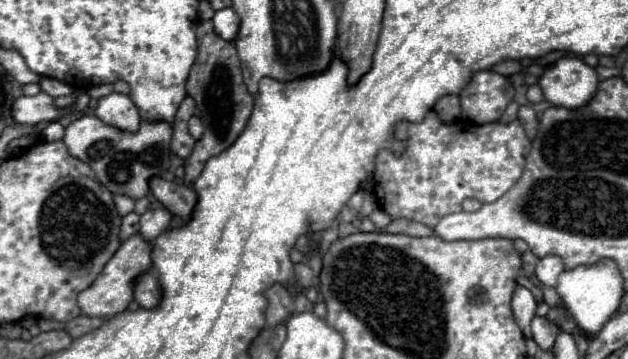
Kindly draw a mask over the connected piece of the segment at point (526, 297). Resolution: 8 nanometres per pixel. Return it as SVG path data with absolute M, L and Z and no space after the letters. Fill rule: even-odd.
M516 286L514 296L512 296L512 312L516 318L516 324L522 328L524 336L530 338L530 322L536 316L536 300L532 292L524 286Z

